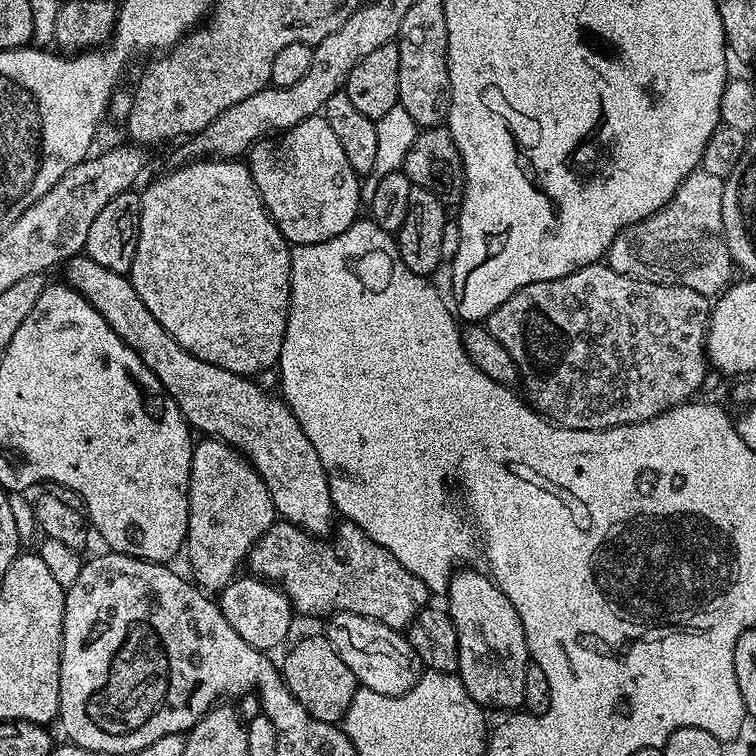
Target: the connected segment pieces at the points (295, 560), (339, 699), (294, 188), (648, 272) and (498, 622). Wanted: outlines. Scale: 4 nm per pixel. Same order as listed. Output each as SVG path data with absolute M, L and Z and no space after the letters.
M274 523L248 551L247 571L281 588L299 615L301 612L304 616L324 618L338 612L353 612L397 630L407 629L430 604L430 593L422 578L410 574L390 550L378 546L357 524L341 525L328 539L311 536L296 524Z
M324 634L308 636L305 640L298 641L282 663L282 675L290 694L294 694L294 698L306 706L311 716L334 725L339 725L350 710L350 702L358 687L354 670L342 662L338 650L334 650Z
M317 114L298 122L298 126L279 133L278 138L257 140L247 153L246 163L266 210L272 215L272 221L289 245L317 244L338 238L338 234L342 234L342 230L349 228L361 215L361 177L350 166L338 137L334 130L330 130L330 122L326 122L323 115Z
M703 170L689 174L664 208L624 228L608 248L606 263L618 274L655 284L677 284L712 298L729 287L734 265L722 222L724 180Z
M457 571L448 584L446 611L458 634L458 675L477 705L487 706L489 709L492 707L516 710L523 705L523 684L530 663L522 618L518 618L518 610L514 610L510 598L506 598L506 594L496 585L491 575L481 572Z

